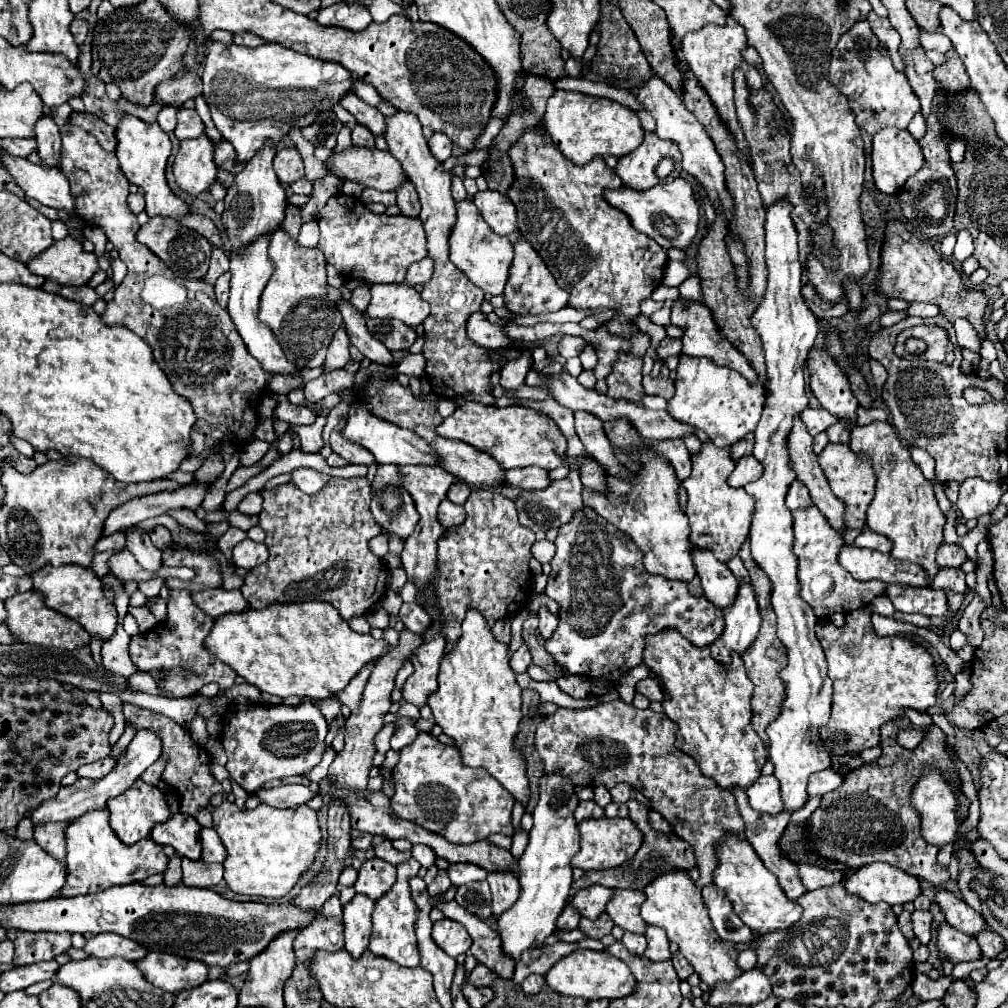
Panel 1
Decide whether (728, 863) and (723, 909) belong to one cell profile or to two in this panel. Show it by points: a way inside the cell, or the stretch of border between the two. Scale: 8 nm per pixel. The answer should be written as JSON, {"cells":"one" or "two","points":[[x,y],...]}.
{"cells":"two","points":[[713,883],[726,892],[729,900],[733,903],[735,914],[754,932],[754,935]]}

